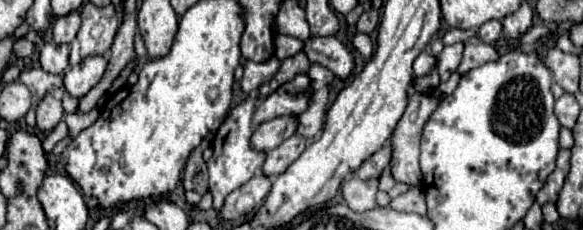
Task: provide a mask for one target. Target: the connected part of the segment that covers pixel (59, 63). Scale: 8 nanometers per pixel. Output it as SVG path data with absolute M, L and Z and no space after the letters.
M48 42L40 48L40 64L46 72L52 74L64 74L64 70L68 68L68 44L56 44L56 42Z

